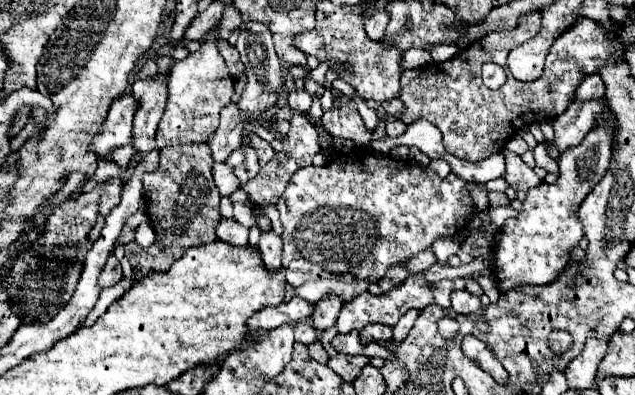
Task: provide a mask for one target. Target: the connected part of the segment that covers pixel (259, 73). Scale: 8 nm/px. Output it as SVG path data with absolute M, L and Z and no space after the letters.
M246 22L246 28L242 30L238 42L236 42L236 48L240 50L240 58L246 66L246 74L248 74L248 84L242 92L242 98L238 102L238 106L242 110L246 110L248 116L258 116L258 112L264 112L266 108L274 106L276 104L276 96L278 96L278 90L284 86L284 74L282 74L282 64L276 56L276 50L274 50L274 44L272 44L272 36L270 36L270 30L266 30L266 26L262 26L260 22Z

